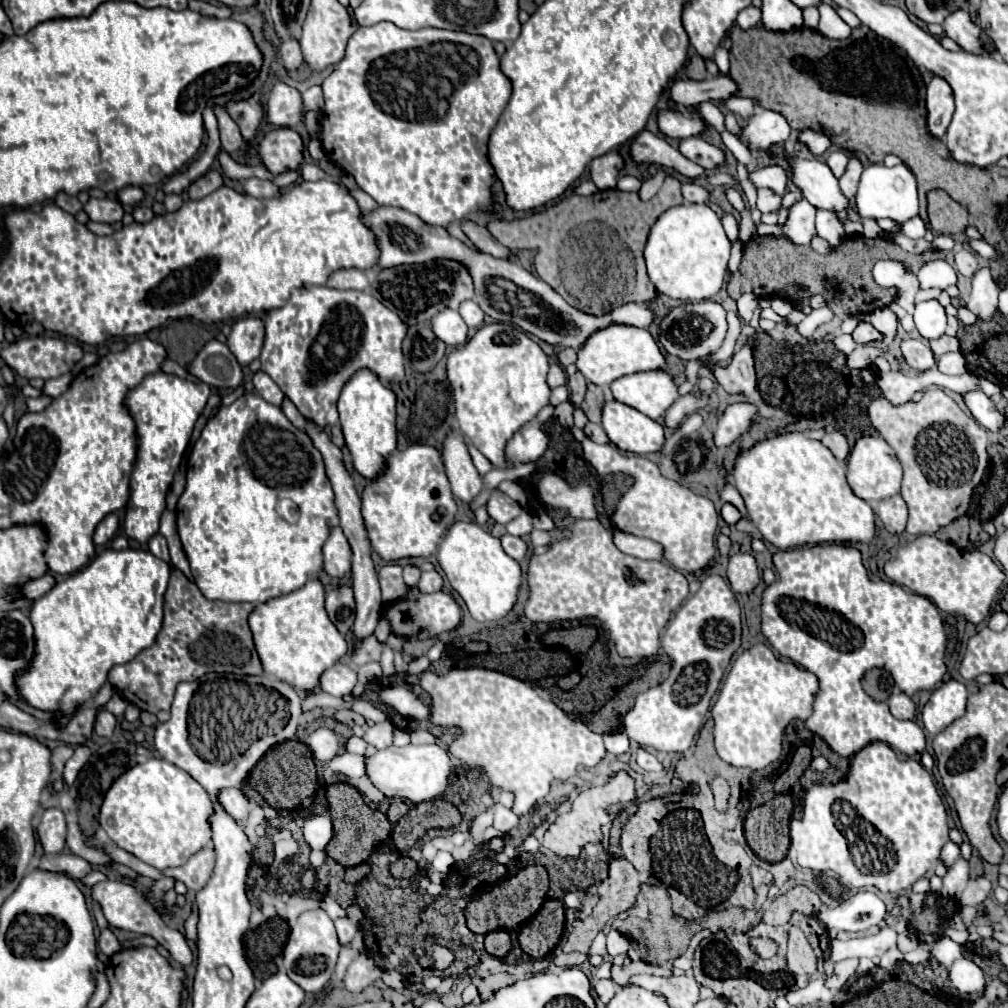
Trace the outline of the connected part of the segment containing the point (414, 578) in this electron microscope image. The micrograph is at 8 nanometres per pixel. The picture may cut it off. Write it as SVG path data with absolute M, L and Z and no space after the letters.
M407 564L403 568L403 580L405 580L405 584L415 586L419 582L419 576L421 576L421 570L415 564Z

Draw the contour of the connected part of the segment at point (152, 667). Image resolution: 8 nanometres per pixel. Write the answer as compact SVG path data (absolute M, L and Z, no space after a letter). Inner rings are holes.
M173 568L169 590L165 592L165 618L163 628L155 640L155 644L141 654L137 654L131 662L113 666L109 670L109 682L113 688L131 704L139 706L141 710L149 710L157 714L159 710L169 710L173 702L173 694L179 682L183 680L197 680L207 672L235 672L235 674L259 674L261 662L255 652L251 630L247 624L249 614L255 610L251 602L211 602L207 600L195 582L191 582L179 568Z

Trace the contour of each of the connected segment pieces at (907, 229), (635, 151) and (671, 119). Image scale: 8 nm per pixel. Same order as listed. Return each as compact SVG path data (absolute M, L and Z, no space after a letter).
M917 216L917 218L911 218L909 222L901 224L901 234L909 236L909 238L923 238L923 234L925 234L923 220Z
M643 130L635 138L635 142L631 144L631 156L633 160L643 164L659 164L665 168L673 168L689 180L697 180L699 176L705 176L705 170L701 166L685 158L677 148L667 144L663 138L651 134L649 130Z
M673 108L659 114L659 130L669 138L689 138L705 132L705 118L701 112L689 112L687 108Z

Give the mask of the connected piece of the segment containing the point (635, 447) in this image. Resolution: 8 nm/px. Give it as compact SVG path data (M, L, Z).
M607 400L603 406L603 428L609 440L623 452L653 454L665 442L661 424L617 400Z

